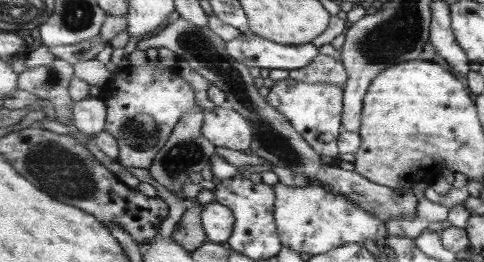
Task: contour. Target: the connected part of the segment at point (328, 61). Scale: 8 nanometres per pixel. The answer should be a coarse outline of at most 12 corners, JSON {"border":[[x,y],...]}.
{"border":[[320,54],[306,68],[292,70],[299,82],[346,87],[343,59]]}

